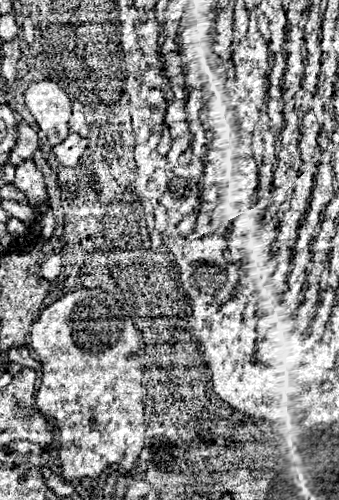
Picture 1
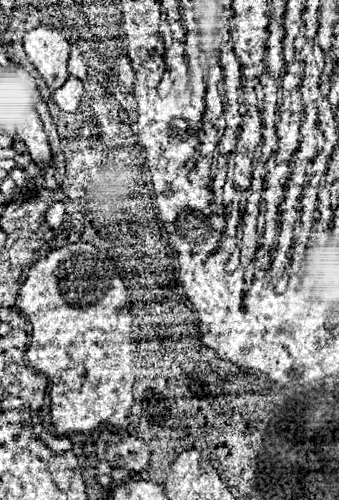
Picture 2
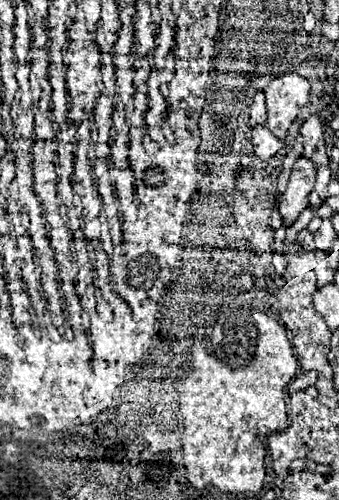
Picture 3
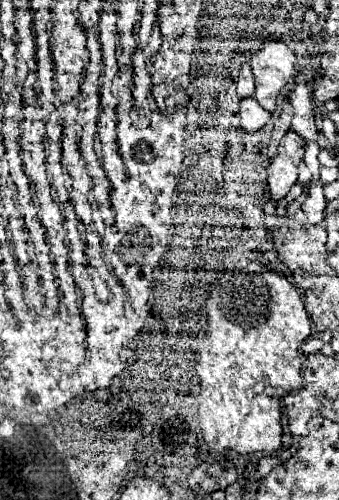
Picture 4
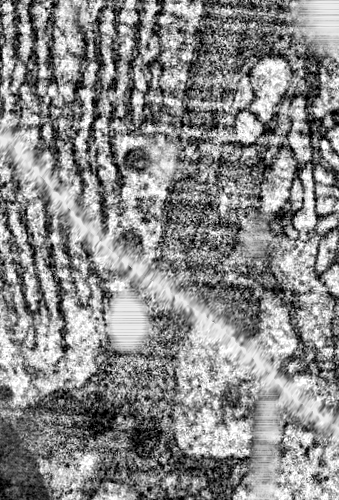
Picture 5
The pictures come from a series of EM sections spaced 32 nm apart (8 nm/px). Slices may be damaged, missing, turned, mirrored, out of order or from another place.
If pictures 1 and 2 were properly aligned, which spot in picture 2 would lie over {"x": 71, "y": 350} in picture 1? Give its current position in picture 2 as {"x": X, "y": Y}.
{"x": 60, "y": 305}

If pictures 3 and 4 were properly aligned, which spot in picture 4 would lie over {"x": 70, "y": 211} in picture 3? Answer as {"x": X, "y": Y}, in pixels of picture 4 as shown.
{"x": 60, "y": 189}

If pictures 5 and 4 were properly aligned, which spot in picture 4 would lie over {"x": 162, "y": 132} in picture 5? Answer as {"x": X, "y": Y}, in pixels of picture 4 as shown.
{"x": 166, "y": 124}

